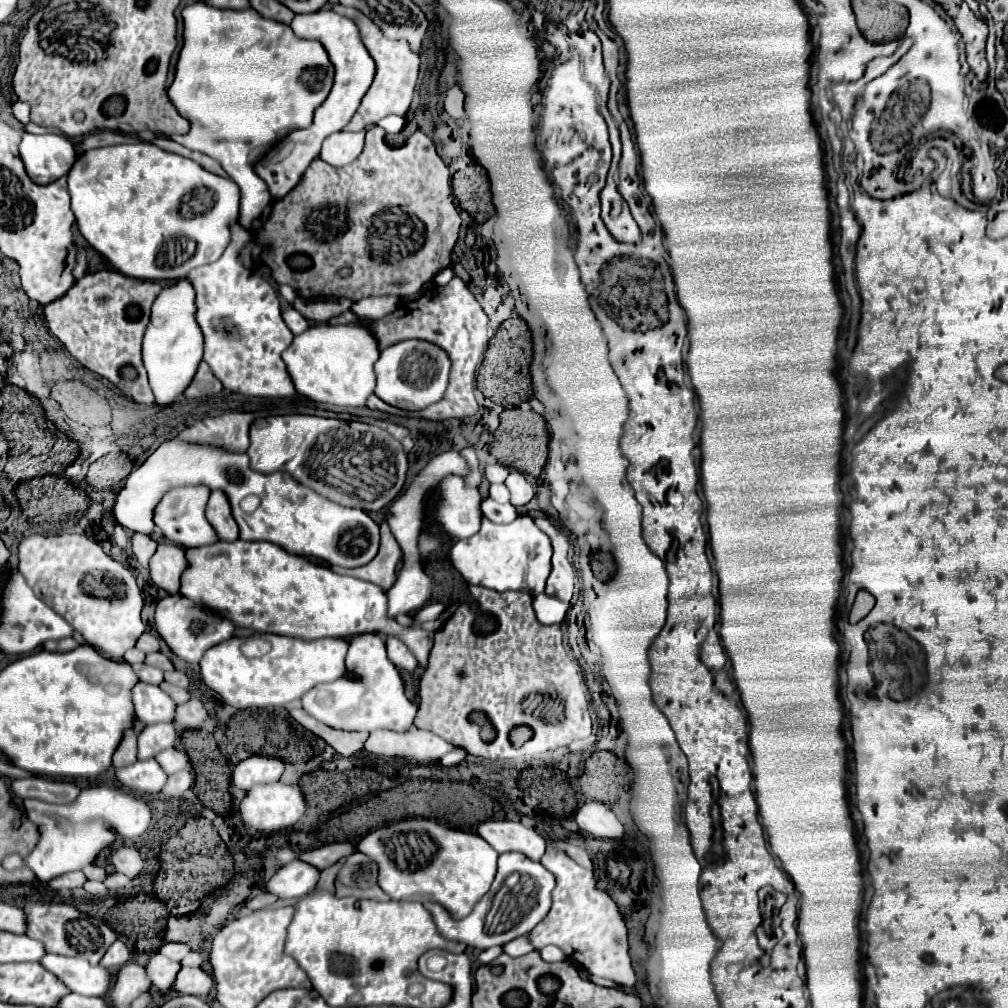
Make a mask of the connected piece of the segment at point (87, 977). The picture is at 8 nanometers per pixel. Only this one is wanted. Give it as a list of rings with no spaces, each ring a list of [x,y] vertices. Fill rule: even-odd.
[[[48,953],[40,959],[40,963],[50,973],[54,973],[72,993],[104,997],[110,987],[110,971],[102,965],[90,965],[86,959]]]

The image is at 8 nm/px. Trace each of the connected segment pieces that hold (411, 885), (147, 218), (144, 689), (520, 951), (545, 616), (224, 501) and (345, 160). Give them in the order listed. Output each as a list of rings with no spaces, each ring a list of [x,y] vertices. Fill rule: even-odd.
[[[408,819],[390,827],[376,829],[360,839],[358,851],[366,853],[370,859],[378,863],[380,869],[378,885],[384,889],[384,893],[390,895],[390,899],[416,901],[416,903],[434,901],[446,907],[454,919],[462,919],[470,915],[474,905],[488,893],[496,875],[496,859],[498,859],[498,853],[480,835],[448,829],[430,819]],[[392,833],[420,833],[422,839],[430,841],[430,847],[422,847],[418,855],[412,855],[410,861],[406,857],[402,861],[402,867],[398,867],[396,859],[392,859],[392,855],[388,853],[388,841]],[[410,865],[420,865],[420,867],[412,869]]]
[[[134,143],[134,145],[114,145],[114,147],[100,147],[100,149],[92,149],[86,151],[82,157],[76,159],[74,167],[68,173],[68,189],[70,189],[70,197],[72,197],[72,211],[78,223],[80,233],[84,235],[84,239],[96,249],[100,251],[120,273],[128,275],[128,277],[136,277],[136,279],[182,279],[188,275],[188,271],[200,267],[200,265],[208,265],[214,263],[216,259],[220,259],[220,255],[224,253],[224,249],[230,243],[230,227],[232,223],[238,221],[238,185],[232,179],[214,175],[206,169],[202,169],[196,161],[168,153],[152,143]]]
[[[138,683],[132,689],[132,701],[138,721],[144,725],[154,723],[172,723],[176,715],[176,703],[160,687],[150,683]]]
[[[526,937],[514,939],[514,941],[510,941],[510,943],[506,943],[506,945],[504,945],[504,953],[506,953],[506,955],[510,955],[510,957],[526,955],[526,953],[530,953],[532,949],[534,949],[534,947],[528,943],[528,939],[526,939]]]
[[[542,593],[542,595],[534,597],[534,611],[536,611],[536,617],[540,623],[554,625],[554,623],[562,623],[562,619],[566,617],[568,603]]]
[[[212,491],[208,507],[206,507],[206,519],[216,529],[218,537],[222,541],[236,541],[238,539],[238,525],[232,517],[228,495],[224,495],[224,491]]]
[[[364,131],[332,133],[322,143],[320,159],[334,167],[344,167],[350,165],[360,155],[362,147],[364,147]]]

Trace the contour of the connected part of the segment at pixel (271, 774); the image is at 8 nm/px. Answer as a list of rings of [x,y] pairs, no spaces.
[[[252,755],[234,767],[232,783],[244,791],[250,791],[254,785],[280,781],[282,773],[284,773],[284,763],[280,759]]]

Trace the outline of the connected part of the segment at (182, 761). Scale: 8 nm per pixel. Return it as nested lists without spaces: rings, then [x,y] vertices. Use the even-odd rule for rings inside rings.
[[[172,747],[172,749],[166,749],[166,751],[162,751],[162,753],[158,753],[158,755],[156,755],[156,761],[160,763],[160,767],[162,767],[168,775],[178,773],[178,771],[184,771],[184,769],[190,767],[188,755],[186,755],[184,751],[174,749],[174,747]]]

